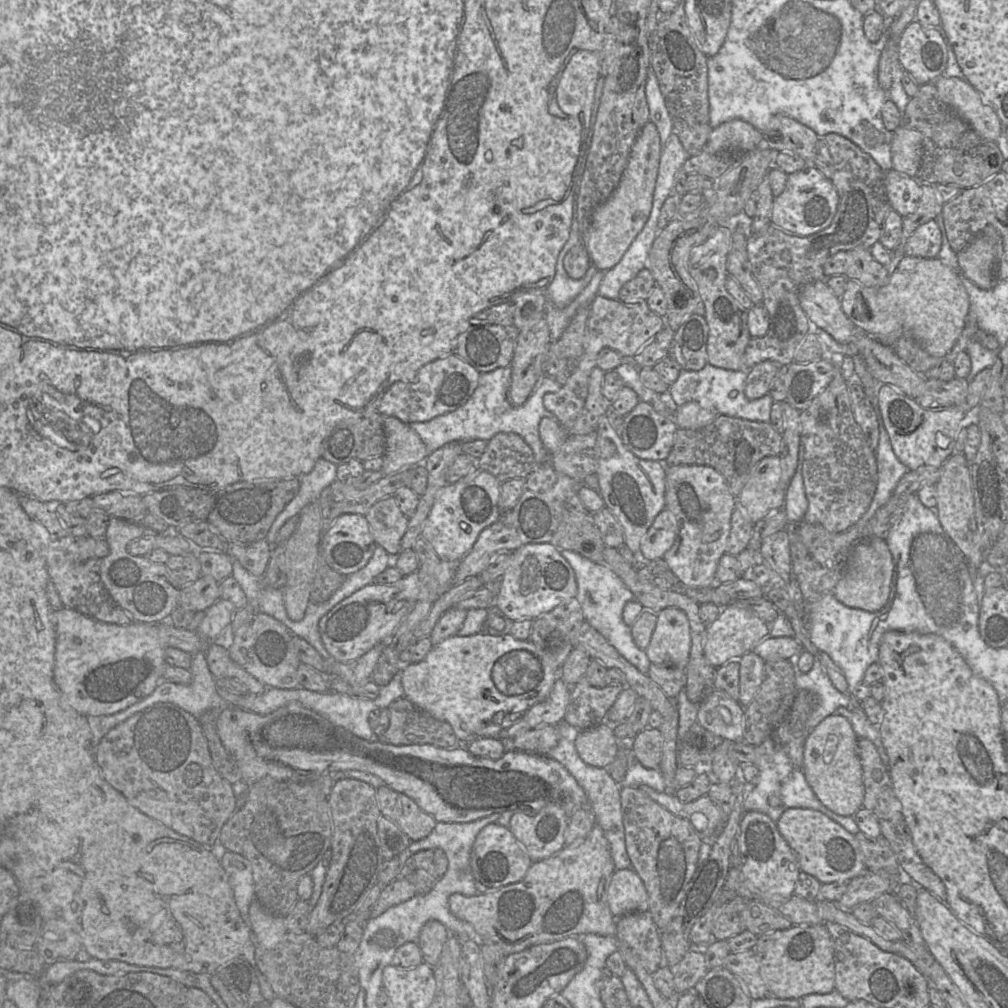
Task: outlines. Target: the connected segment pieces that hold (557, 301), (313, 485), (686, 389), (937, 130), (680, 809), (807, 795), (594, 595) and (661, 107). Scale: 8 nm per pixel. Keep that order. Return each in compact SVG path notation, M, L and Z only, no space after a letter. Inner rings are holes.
M556 262L554 278L547 288L545 288L545 294L553 305L563 309L585 289L590 280L591 276L586 276L579 280L572 278Z
M319 458L313 469L299 477L299 491L285 508L278 514L273 522L266 541L270 545L276 544L277 535L281 527L292 517L298 517L302 509L316 502L324 488L337 481L337 465L324 459Z
M707 364L699 371L682 369L678 379L669 386L668 392L678 406L696 402L704 409L720 415L770 423L773 398L767 394L758 399L748 399L744 390L747 371L732 371Z
M934 82L922 84L902 113L901 127L913 128L923 136L921 164L915 176L919 183L974 187L1001 172L1006 160L996 142L979 135L939 96Z
M647 785L637 788L674 815L687 819L697 830L703 843L712 845L715 842L722 830L726 813L721 805L713 802L707 795L692 802L683 802L668 790L659 792Z
M769 737L762 744L756 746L757 758L754 765L759 770L759 776L756 780L756 784L748 786L743 798L744 812L758 811L767 815L774 823L778 821L785 809L788 808L808 808L819 811L839 825L844 827L854 837L860 832L857 824L850 816L838 815L827 807L825 807L821 801L814 794L813 790L807 783L803 770L794 764L790 756L790 745L792 741L787 744L780 744L776 746L773 740ZM771 796L779 797L783 802L780 806L774 807L769 804L769 798Z
M559 549L559 552L574 571L577 582L576 598L582 607L585 621L601 633L627 661L641 673L647 675L652 663L645 650L635 644L631 628L623 620L624 606L626 603L636 600L634 594L621 578L607 566L593 562L570 550Z
M650 68L648 71L645 94L649 107L650 122L656 126L661 144L664 145L669 136L674 132L674 128L658 80Z

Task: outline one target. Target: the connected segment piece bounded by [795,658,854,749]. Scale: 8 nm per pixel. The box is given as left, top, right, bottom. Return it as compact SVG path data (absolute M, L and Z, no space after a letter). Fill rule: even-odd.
M815 658L813 667L808 672L796 674L795 683L798 690L806 689L813 692L816 698L816 706L806 721L806 735L803 738L802 749L808 733L814 729L823 719L835 714L839 708L854 709L851 707L851 697L848 693L840 692L832 684L819 659Z

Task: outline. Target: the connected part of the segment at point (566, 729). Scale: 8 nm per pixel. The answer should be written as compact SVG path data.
M565 719L556 726L558 727L559 741L547 756L561 763L585 791L588 806L593 811L596 823L603 830L608 842L615 870L631 869L631 861L625 846L625 831L620 800L621 784L615 782L605 768L590 766L580 758L575 748L575 739L579 733L577 728L567 723Z

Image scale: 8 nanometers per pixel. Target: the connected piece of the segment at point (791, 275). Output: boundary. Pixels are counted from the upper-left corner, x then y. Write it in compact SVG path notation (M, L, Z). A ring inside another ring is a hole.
M836 133L819 138L826 142L834 162L830 180L839 196L837 211L827 228L809 236L794 235L774 225L769 225L761 234L749 235L747 255L763 293L761 305L769 315L769 330L763 337L752 337L749 341L743 355L745 369L768 360L781 366L795 362L795 350L809 333L810 321L800 305L802 287L826 278L824 263L835 253L856 247L869 249L879 242L884 220L893 210L886 192L885 171L869 154Z

